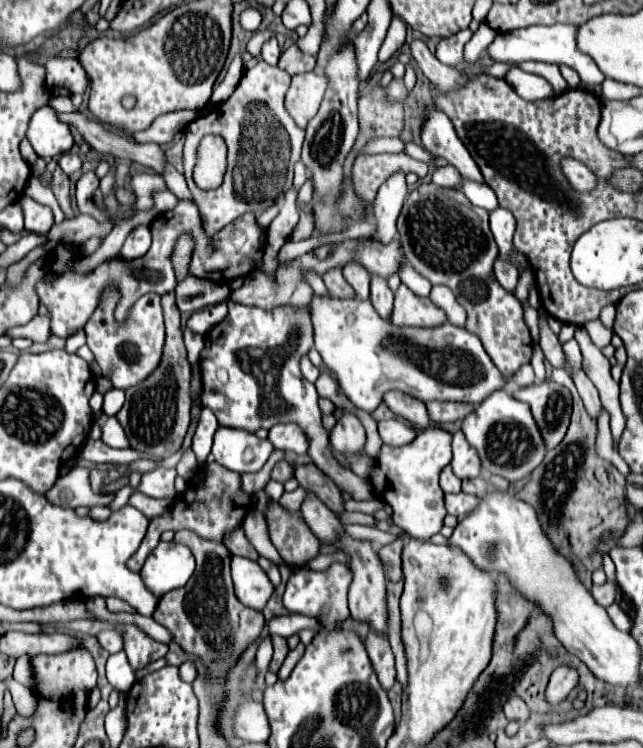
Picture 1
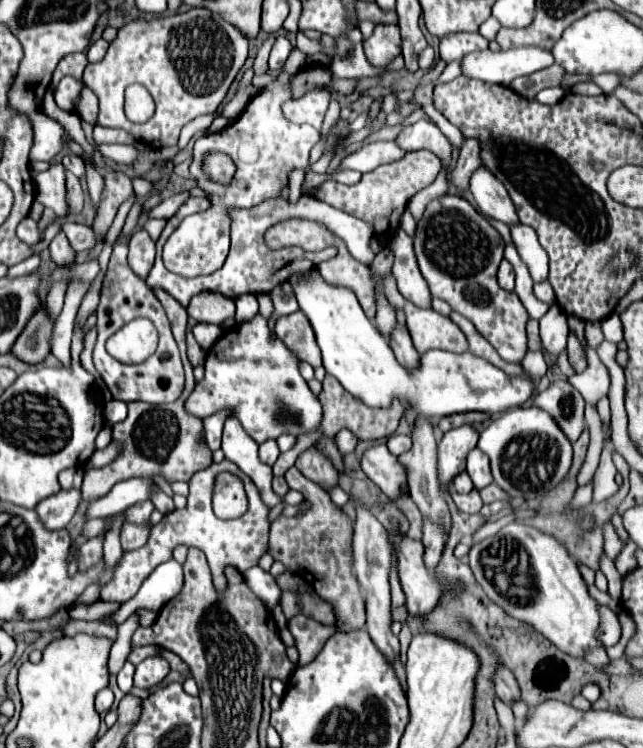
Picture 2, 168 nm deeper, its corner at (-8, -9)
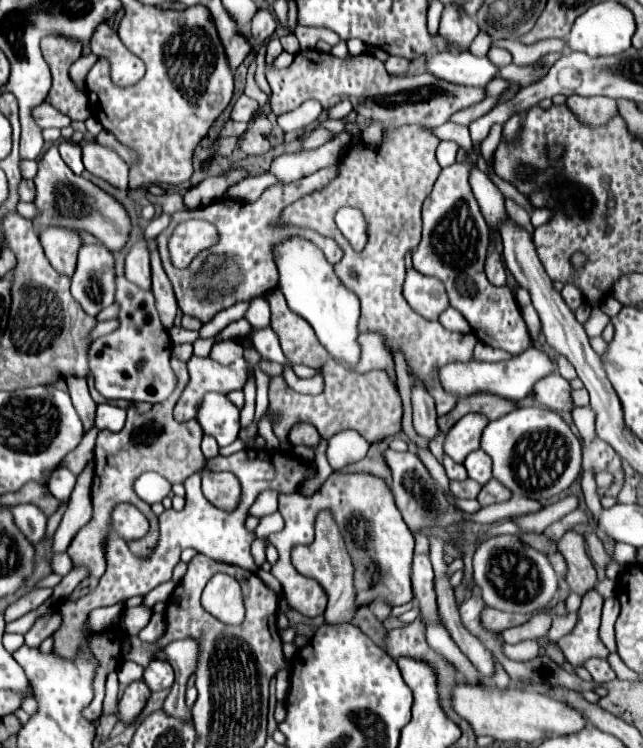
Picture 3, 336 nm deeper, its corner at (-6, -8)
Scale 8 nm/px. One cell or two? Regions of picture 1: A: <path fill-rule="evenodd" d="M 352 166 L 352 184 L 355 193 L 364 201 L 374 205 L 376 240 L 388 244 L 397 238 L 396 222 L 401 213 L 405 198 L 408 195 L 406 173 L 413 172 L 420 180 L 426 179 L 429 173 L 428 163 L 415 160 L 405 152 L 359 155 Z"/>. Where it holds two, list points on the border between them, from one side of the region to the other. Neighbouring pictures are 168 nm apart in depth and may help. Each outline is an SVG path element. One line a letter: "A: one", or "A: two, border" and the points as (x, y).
A: two, border (405, 173), (401, 170), (395, 171), (378, 188), (373, 201)

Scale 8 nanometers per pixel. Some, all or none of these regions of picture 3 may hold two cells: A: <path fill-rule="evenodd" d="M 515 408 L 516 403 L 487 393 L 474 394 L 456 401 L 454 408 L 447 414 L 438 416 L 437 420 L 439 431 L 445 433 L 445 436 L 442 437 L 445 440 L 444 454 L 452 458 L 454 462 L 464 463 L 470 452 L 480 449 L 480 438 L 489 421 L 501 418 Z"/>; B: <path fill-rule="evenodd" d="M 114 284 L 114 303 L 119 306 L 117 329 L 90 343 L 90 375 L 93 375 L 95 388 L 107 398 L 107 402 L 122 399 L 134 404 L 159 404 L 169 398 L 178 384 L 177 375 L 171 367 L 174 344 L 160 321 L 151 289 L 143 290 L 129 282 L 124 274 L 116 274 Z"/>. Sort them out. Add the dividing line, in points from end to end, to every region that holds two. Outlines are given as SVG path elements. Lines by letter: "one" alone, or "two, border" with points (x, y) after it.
A: two, border (490, 420), (481, 413), (466, 413), (445, 434)
B: one

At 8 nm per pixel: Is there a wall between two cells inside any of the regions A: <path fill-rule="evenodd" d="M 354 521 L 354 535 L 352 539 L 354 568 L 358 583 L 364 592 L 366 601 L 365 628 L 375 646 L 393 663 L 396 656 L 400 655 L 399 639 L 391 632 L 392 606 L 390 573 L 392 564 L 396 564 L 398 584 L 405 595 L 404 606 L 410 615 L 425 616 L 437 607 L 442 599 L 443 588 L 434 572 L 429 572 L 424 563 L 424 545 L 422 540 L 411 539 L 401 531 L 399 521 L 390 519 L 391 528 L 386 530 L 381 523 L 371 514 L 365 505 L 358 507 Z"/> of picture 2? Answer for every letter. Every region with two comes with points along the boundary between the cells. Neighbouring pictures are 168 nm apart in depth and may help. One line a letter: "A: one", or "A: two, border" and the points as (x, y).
A: two, border (388, 530), (387, 538), (394, 562)

